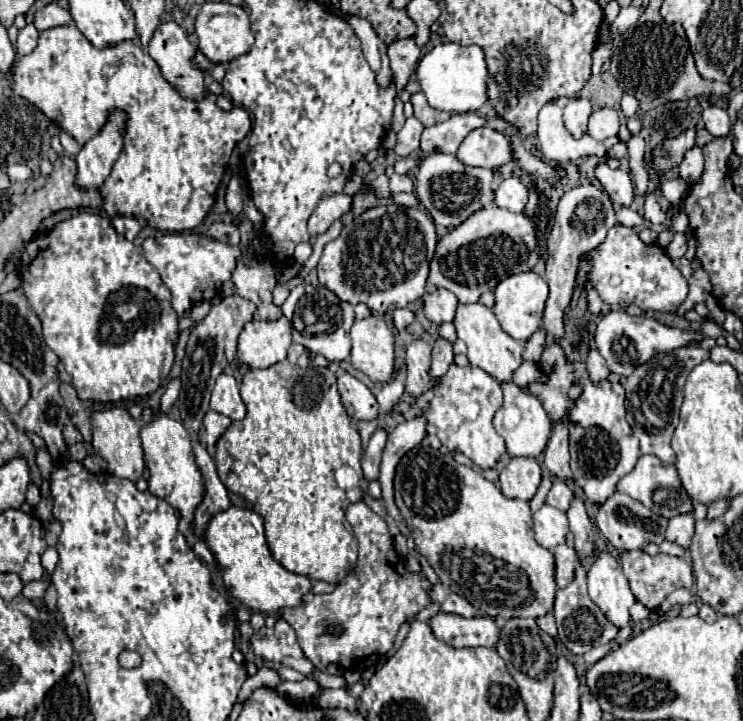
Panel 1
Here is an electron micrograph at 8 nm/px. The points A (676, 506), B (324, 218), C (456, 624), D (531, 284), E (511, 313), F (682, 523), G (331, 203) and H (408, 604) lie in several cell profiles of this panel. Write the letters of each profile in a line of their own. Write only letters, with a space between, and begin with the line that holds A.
A
B G
C
D E
F
H

